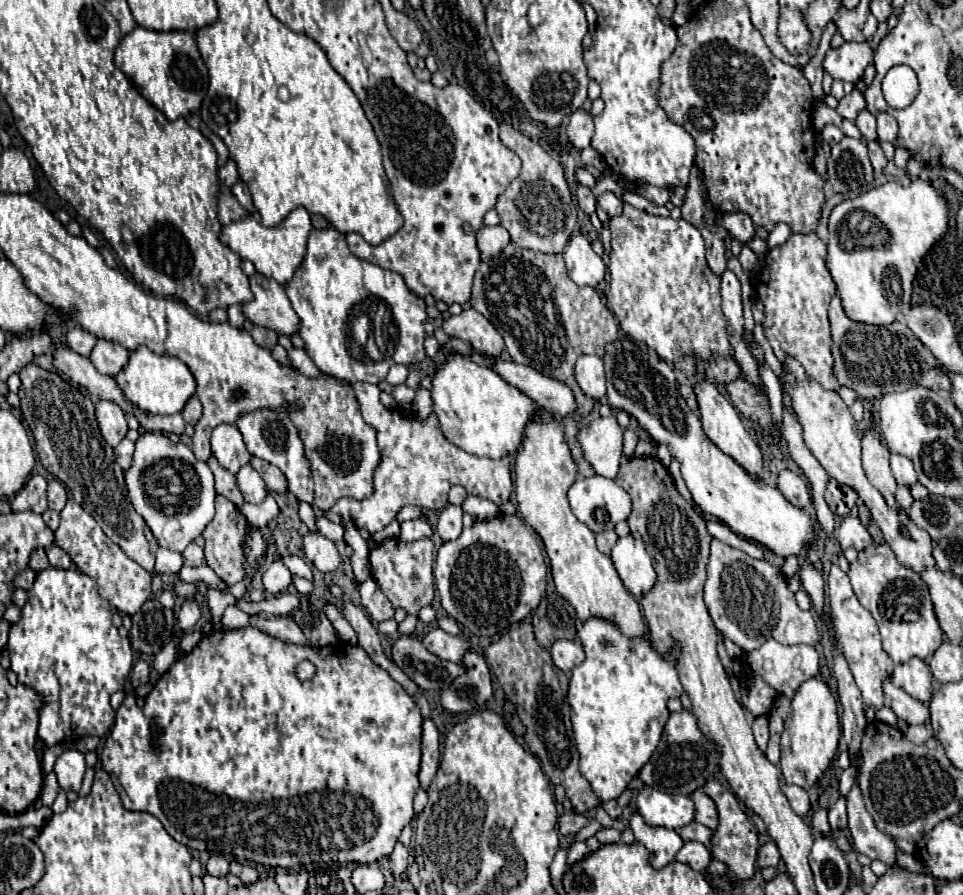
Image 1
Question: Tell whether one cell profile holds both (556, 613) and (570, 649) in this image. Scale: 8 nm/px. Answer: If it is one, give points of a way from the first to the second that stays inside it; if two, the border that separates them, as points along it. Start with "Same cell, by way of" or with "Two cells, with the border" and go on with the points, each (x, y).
Two cells, with the border (548, 649), (551, 649), (551, 646), (555, 643), (555, 640), (576, 639)

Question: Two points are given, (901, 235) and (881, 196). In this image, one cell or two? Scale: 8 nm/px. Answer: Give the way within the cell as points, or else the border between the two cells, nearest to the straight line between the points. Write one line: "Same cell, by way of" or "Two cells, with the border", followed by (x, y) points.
Same cell, by way of (888, 214)

